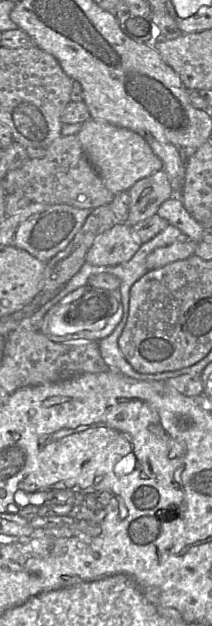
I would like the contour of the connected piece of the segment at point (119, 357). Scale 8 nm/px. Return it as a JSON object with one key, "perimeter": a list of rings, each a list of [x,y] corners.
{"perimeter":[[[127,316],[122,317],[110,335],[98,341],[101,356],[110,369],[118,371],[126,376],[142,381],[156,380],[156,376],[153,376],[153,374],[137,372],[119,349],[118,338],[126,325],[126,317]]]}

